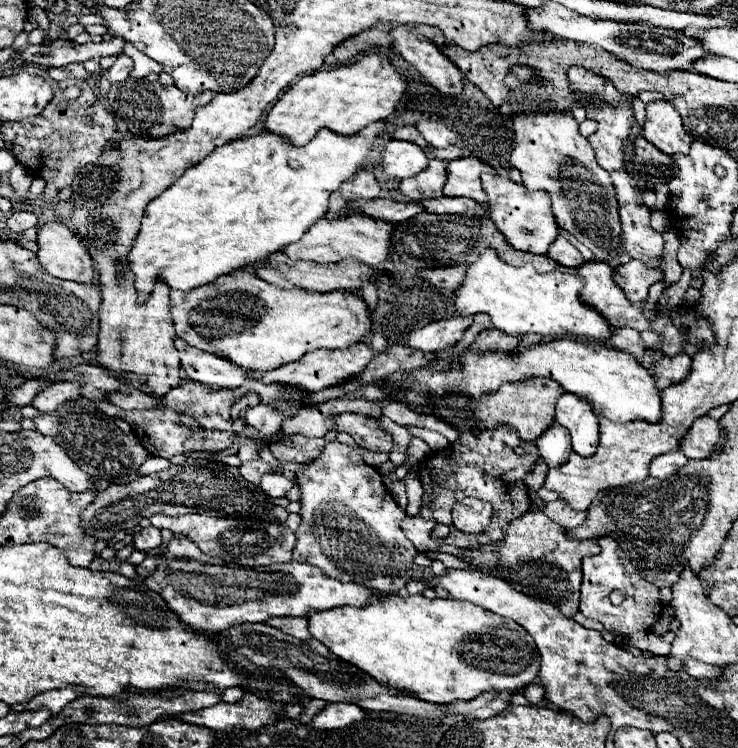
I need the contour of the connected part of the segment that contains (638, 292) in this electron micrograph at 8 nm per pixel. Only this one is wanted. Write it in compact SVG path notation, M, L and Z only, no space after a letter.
M628 260L614 268L614 282L624 290L626 298L632 304L640 304L648 296L648 288L662 280L662 272L648 268L646 264L640 264L638 260Z

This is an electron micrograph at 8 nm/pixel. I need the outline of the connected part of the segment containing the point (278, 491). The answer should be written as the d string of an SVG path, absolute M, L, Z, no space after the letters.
M264 474L262 476L262 484L260 484L262 492L266 496L274 496L274 498L276 496L286 496L292 486L294 484L286 476L282 476L282 474Z

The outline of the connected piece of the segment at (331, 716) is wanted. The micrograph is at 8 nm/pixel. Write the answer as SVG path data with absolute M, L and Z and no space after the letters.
M326 704L326 708L312 718L306 726L312 730L338 730L352 722L360 722L364 718L364 710L356 708L356 704Z

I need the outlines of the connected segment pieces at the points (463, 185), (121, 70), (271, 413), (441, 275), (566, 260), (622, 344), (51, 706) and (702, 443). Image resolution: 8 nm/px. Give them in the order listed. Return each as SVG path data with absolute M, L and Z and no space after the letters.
M476 156L450 160L444 194L446 196L468 196L478 202L484 202L484 190L480 184L480 174L484 170L486 170L484 162L480 162Z
M120 54L118 60L114 62L114 66L108 70L110 74L110 82L124 82L132 72L132 60L126 54Z
M258 404L246 412L246 424L264 436L272 436L280 430L284 416L278 410L272 410L266 404Z
M466 264L458 266L446 266L446 268L432 268L432 270L420 270L420 278L440 290L456 290L460 286L460 280L466 272Z
M558 236L558 238L552 242L552 246L550 246L550 250L548 250L548 256L550 256L552 260L556 260L558 264L566 266L566 268L580 268L580 266L584 264L582 254L580 254L566 238L562 238L562 236Z
M616 328L616 332L610 338L610 346L616 350L622 350L622 352L628 352L634 358L640 358L646 352L640 332L634 328Z
M66 686L62 690L50 690L50 692L44 692L44 694L38 694L34 696L24 710L28 712L34 712L34 710L40 710L40 708L46 708L50 710L50 714L58 714L66 704L70 704L74 698L78 698L80 692L76 686Z
M700 416L692 424L692 428L680 438L680 450L686 458L708 458L714 448L720 450L722 444L722 428L718 420L710 416Z

